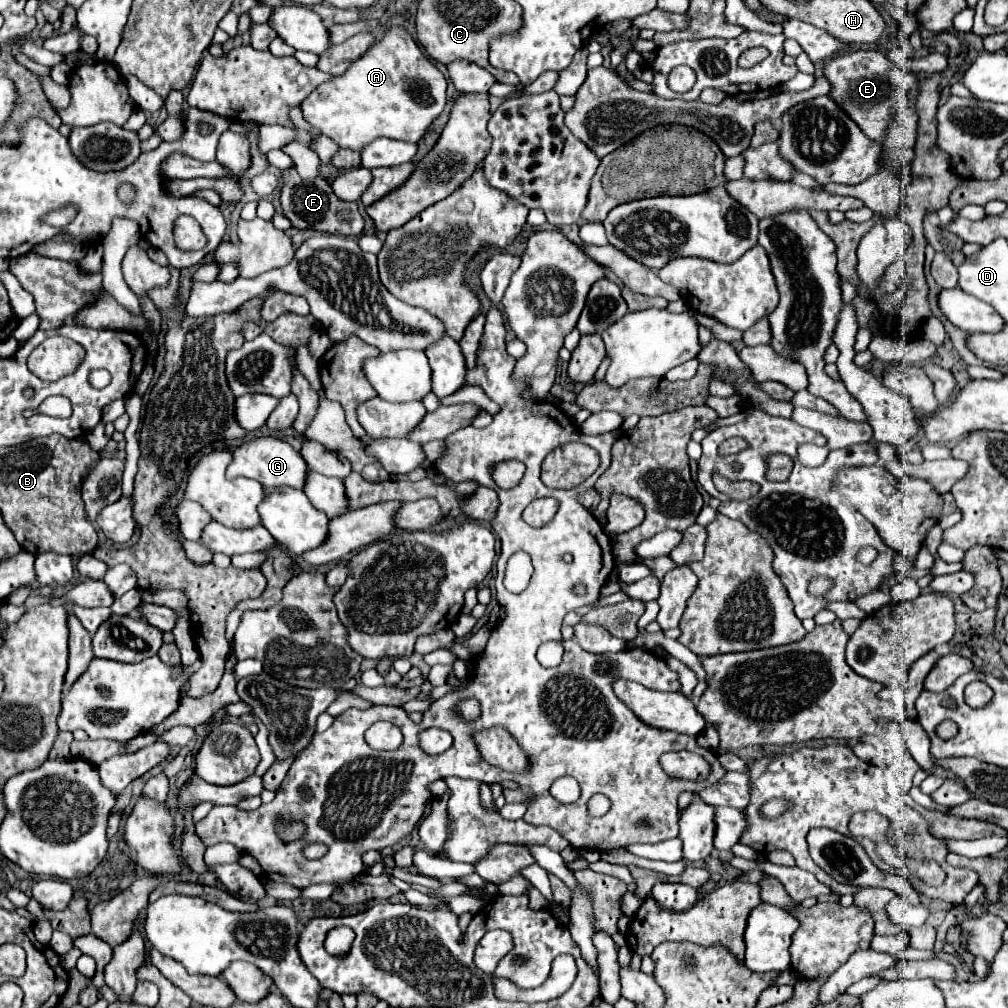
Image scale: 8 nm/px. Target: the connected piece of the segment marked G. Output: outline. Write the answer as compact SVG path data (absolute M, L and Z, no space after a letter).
M258 437L248 443L242 443L234 451L234 461L228 467L228 477L248 477L262 483L264 489L274 487L292 487L292 489L304 489L306 477L308 477L306 461L302 461L302 455L288 445L282 439L276 437Z

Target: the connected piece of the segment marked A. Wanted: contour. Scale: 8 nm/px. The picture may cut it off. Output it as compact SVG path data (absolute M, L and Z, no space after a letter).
M392 27L384 39L376 41L368 53L364 53L344 75L334 77L328 83L322 83L314 89L314 93L302 103L304 119L320 129L324 135L334 139L340 147L362 151L368 141L378 137L418 143L424 139L432 121L444 111L446 105L446 79L438 71L438 67L420 51L420 47L412 41L410 33L402 27Z

